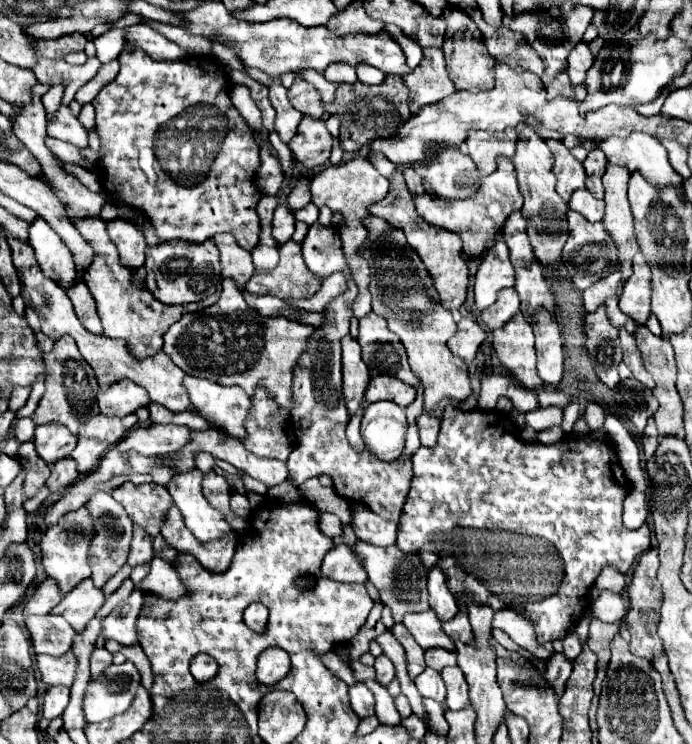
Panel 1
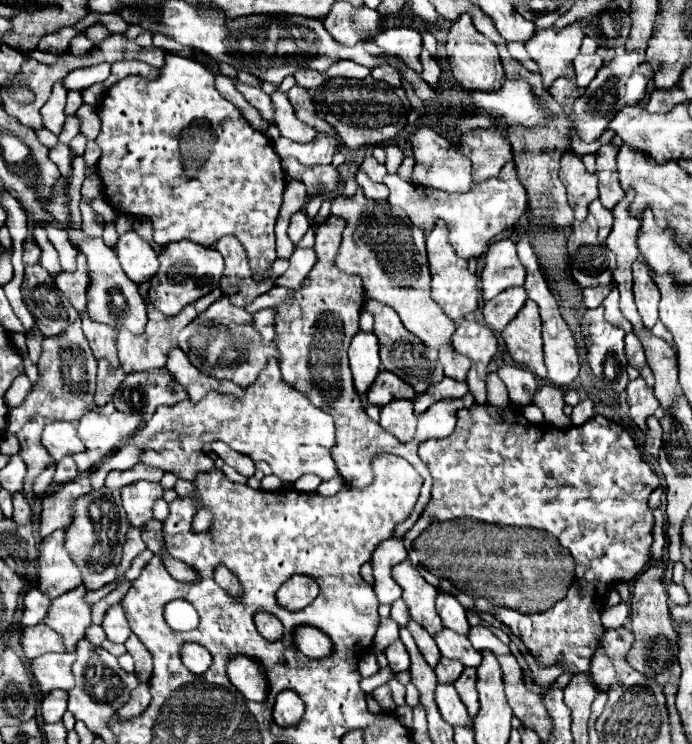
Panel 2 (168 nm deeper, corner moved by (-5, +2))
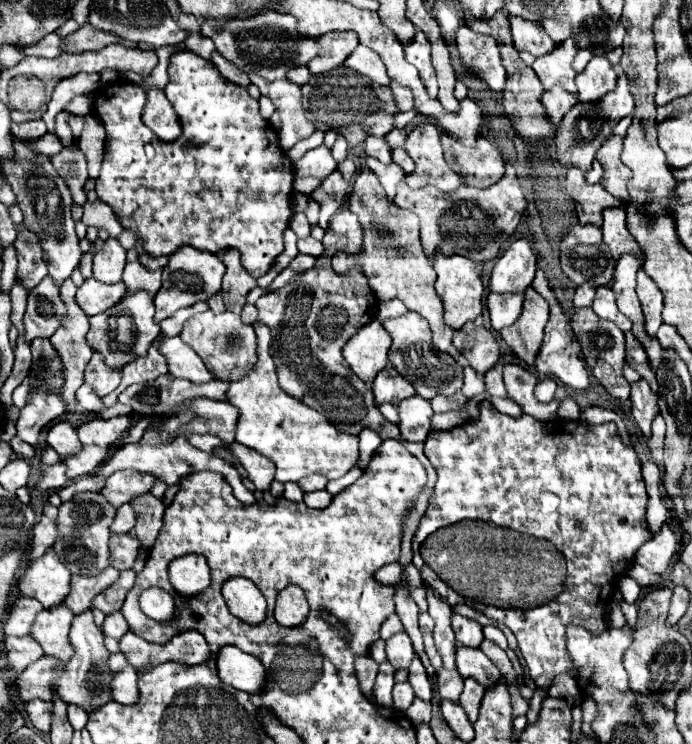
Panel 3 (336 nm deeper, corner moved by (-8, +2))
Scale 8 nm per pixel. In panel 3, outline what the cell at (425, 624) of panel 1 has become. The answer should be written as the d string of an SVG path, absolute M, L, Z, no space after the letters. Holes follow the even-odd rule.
M460 646L456 652L456 666L462 678L472 678L478 684L482 684L484 688L492 688L492 684L500 680L498 668L478 648Z

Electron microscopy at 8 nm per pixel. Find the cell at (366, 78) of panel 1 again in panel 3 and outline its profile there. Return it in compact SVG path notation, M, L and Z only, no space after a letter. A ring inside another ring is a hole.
M392 80L390 84L390 90L394 94L394 102L396 102L396 108L398 112L408 112L412 110L412 92L404 86L400 86L396 80Z

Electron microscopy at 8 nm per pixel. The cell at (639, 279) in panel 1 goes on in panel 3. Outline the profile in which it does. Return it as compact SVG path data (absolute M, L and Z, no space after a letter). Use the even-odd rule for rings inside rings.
M640 268L638 270L638 286L636 286L644 318L646 318L646 332L654 338L660 324L662 324L662 292L658 286L648 278L648 274Z

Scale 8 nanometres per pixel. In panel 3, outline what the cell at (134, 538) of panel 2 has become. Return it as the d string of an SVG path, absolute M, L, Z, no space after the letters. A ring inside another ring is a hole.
M114 534L110 540L112 548L112 566L118 570L130 570L140 550L138 538L132 534Z

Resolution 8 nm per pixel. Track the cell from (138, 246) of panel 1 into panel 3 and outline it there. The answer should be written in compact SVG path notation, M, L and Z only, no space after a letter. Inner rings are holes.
M132 248L128 252L128 258L126 258L126 268L124 268L124 276L122 276L122 282L128 286L130 292L136 292L136 290L144 290L148 294L156 294L162 286L162 270L148 270L144 268L140 262L138 262L138 254L136 250Z

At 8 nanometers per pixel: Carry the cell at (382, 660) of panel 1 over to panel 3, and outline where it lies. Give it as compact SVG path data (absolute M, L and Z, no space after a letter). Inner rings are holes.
M398 632L386 640L386 656L394 668L408 668L414 656L414 648L410 636L406 632Z

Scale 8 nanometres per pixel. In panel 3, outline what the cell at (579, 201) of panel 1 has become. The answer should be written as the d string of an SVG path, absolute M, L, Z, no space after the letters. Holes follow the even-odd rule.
M610 208L604 212L604 244L612 250L614 260L618 260L622 254L632 254L644 258L640 246L636 240L632 240L632 234L626 230L626 212L622 208Z

